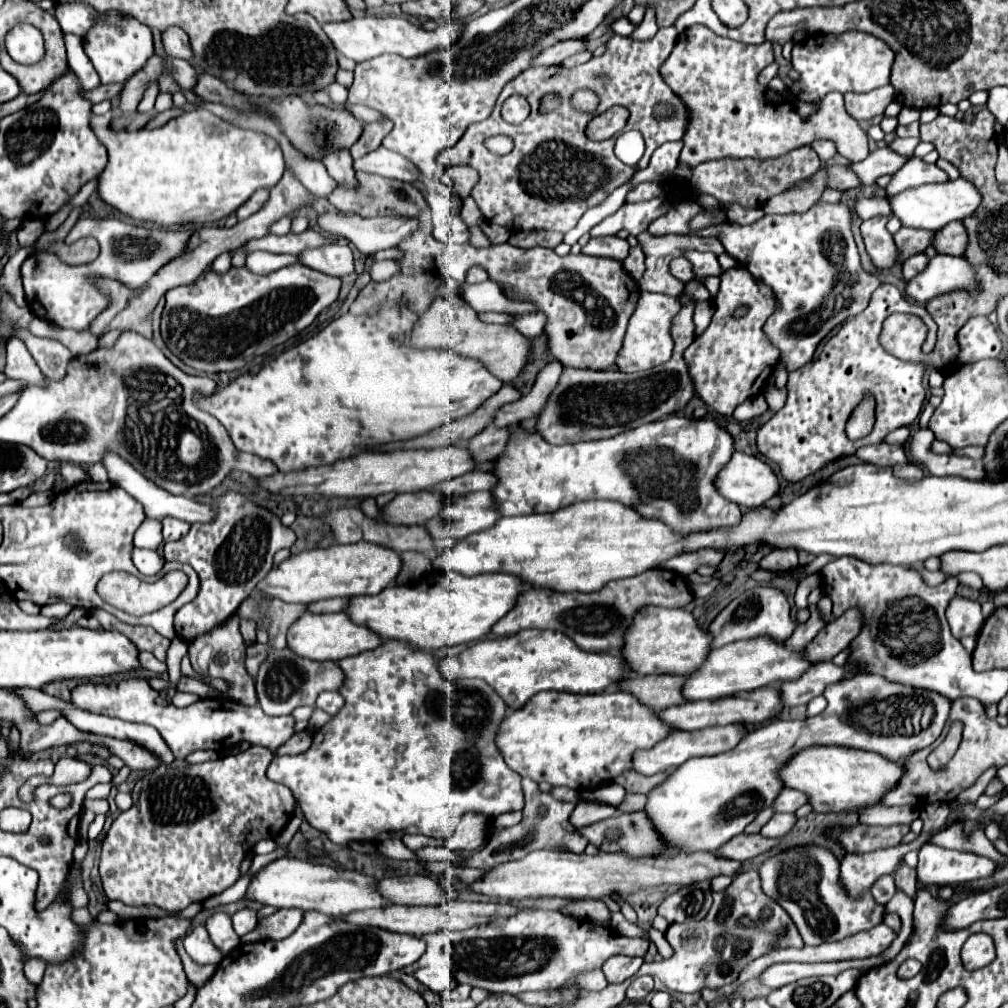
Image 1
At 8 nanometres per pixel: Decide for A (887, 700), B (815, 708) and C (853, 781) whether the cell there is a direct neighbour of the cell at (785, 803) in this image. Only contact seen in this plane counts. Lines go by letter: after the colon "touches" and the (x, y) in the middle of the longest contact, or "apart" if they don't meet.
A: touches (776, 796)
B: apart
C: touches (800, 792)

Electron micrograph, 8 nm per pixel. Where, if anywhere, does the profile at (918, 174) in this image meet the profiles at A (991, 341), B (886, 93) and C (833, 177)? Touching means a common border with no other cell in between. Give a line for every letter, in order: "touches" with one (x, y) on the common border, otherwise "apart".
A: apart
B: apart
C: apart

